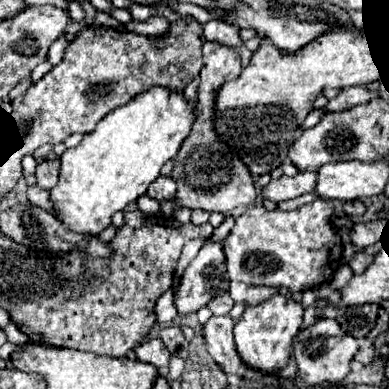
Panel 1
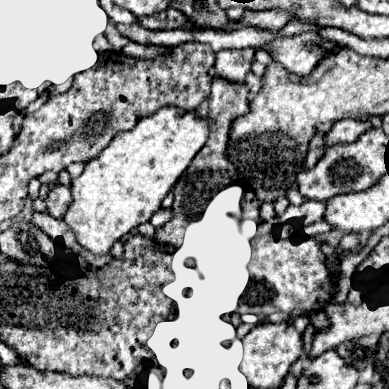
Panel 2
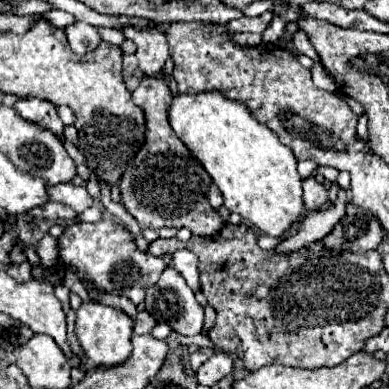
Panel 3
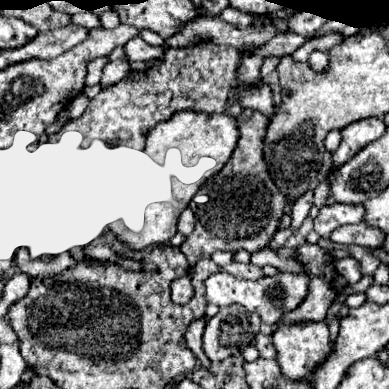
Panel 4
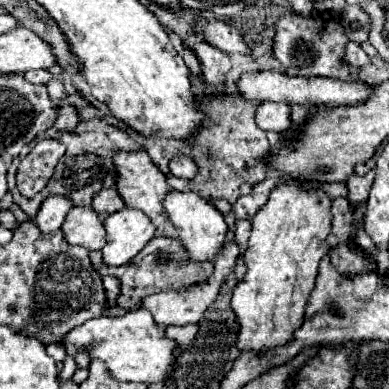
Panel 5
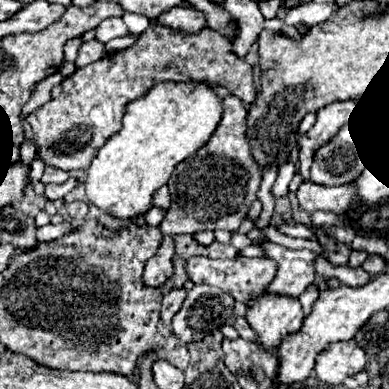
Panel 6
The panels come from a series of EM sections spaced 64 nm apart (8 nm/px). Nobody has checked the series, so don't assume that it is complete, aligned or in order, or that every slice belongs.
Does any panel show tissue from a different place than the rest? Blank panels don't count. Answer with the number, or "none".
5

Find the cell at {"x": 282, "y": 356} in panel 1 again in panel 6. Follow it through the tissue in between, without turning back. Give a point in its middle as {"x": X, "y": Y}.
{"x": 274, "y": 319}

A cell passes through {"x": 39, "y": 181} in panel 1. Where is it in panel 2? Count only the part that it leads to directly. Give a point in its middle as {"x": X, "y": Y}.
{"x": 57, "y": 201}

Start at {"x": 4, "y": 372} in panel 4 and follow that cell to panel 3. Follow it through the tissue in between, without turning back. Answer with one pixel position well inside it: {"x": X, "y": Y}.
{"x": 388, "y": 341}

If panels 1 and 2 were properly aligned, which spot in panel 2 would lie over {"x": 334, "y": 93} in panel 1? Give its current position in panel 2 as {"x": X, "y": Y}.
{"x": 341, "y": 126}

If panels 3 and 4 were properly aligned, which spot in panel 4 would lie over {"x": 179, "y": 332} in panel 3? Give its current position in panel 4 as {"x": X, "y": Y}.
{"x": 226, "y": 356}

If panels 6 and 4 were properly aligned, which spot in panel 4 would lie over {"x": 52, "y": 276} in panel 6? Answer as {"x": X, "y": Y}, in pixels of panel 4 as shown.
{"x": 77, "y": 298}

